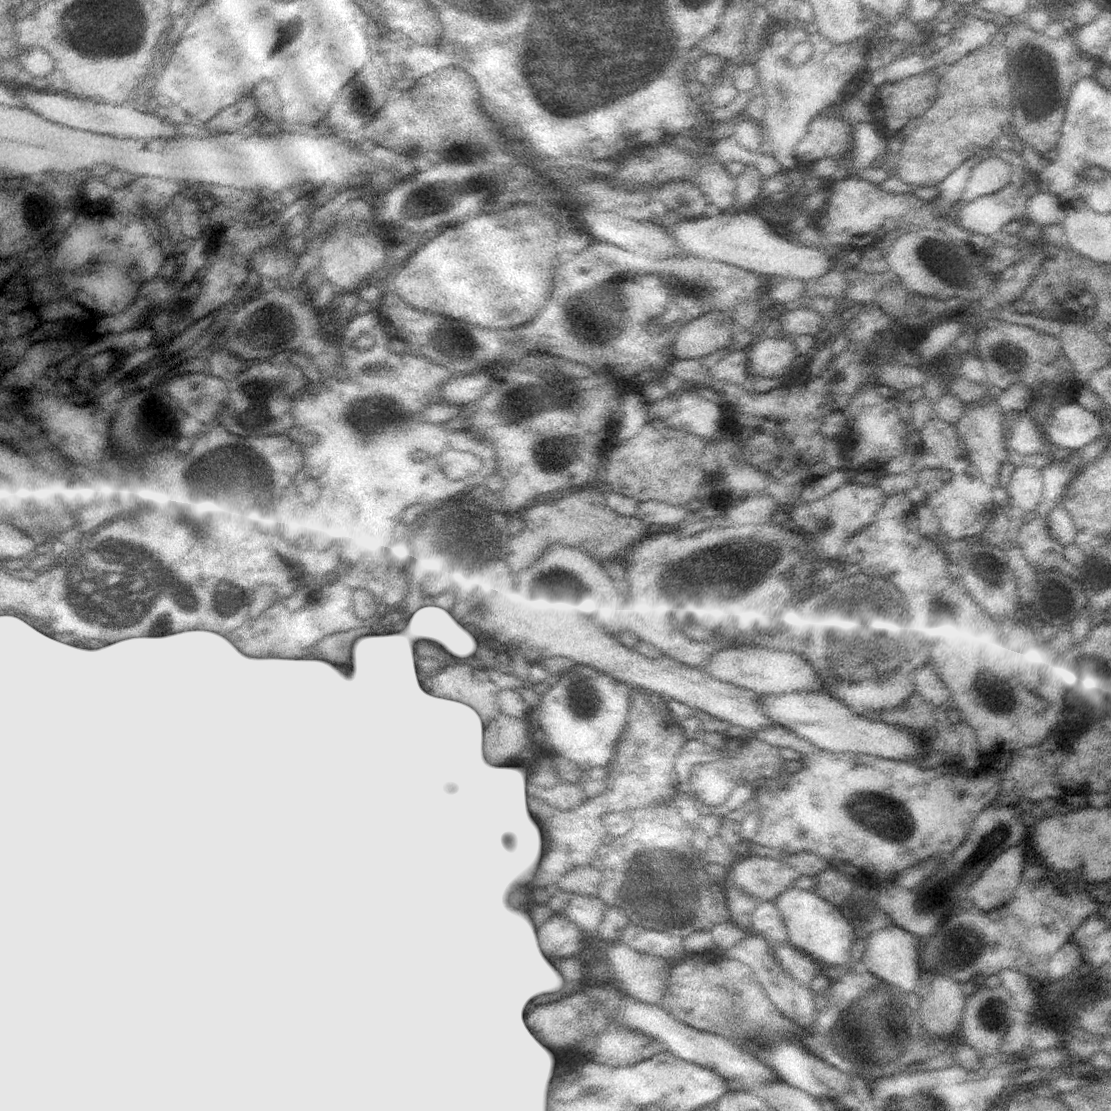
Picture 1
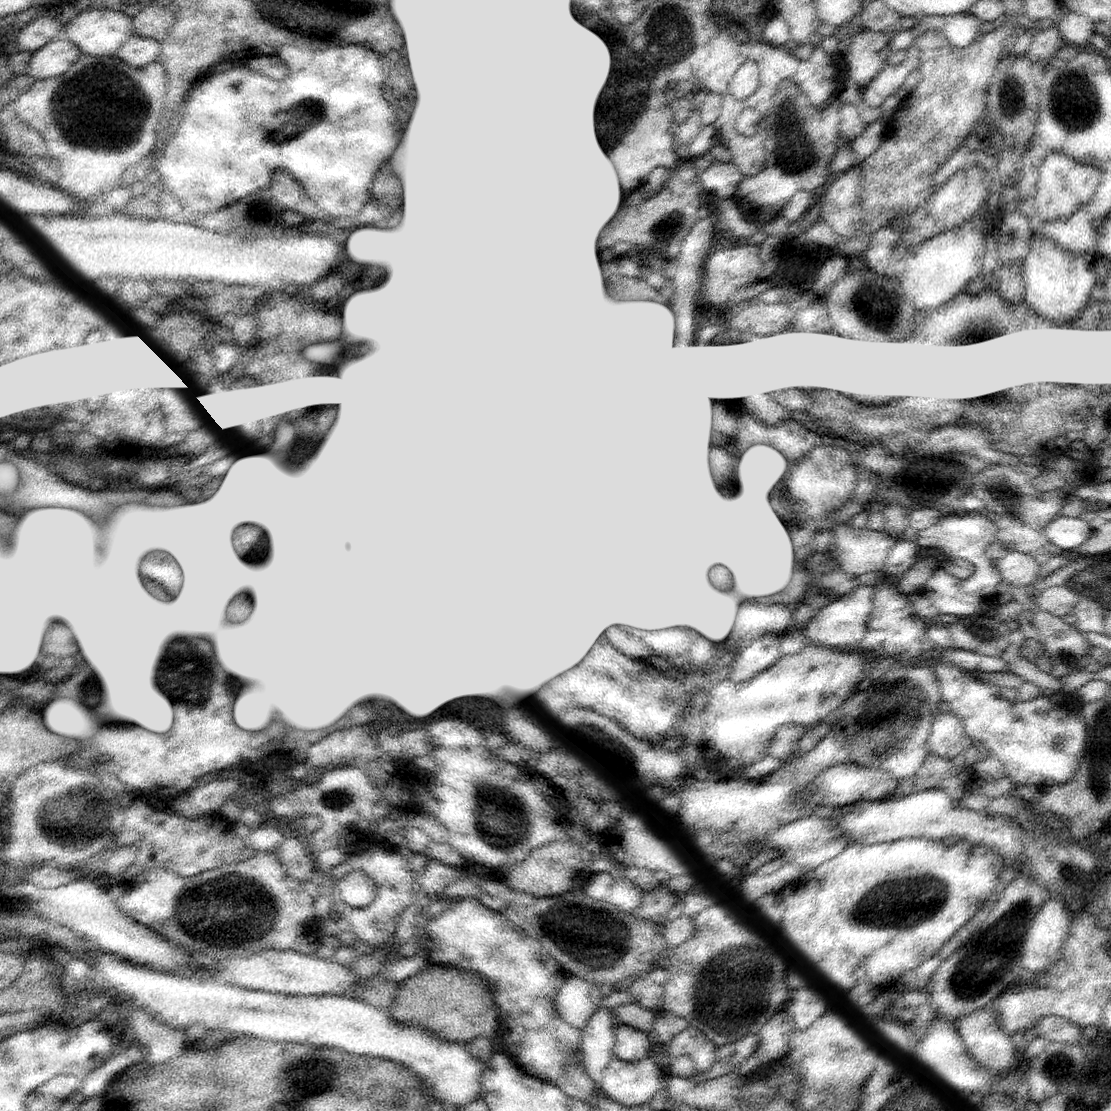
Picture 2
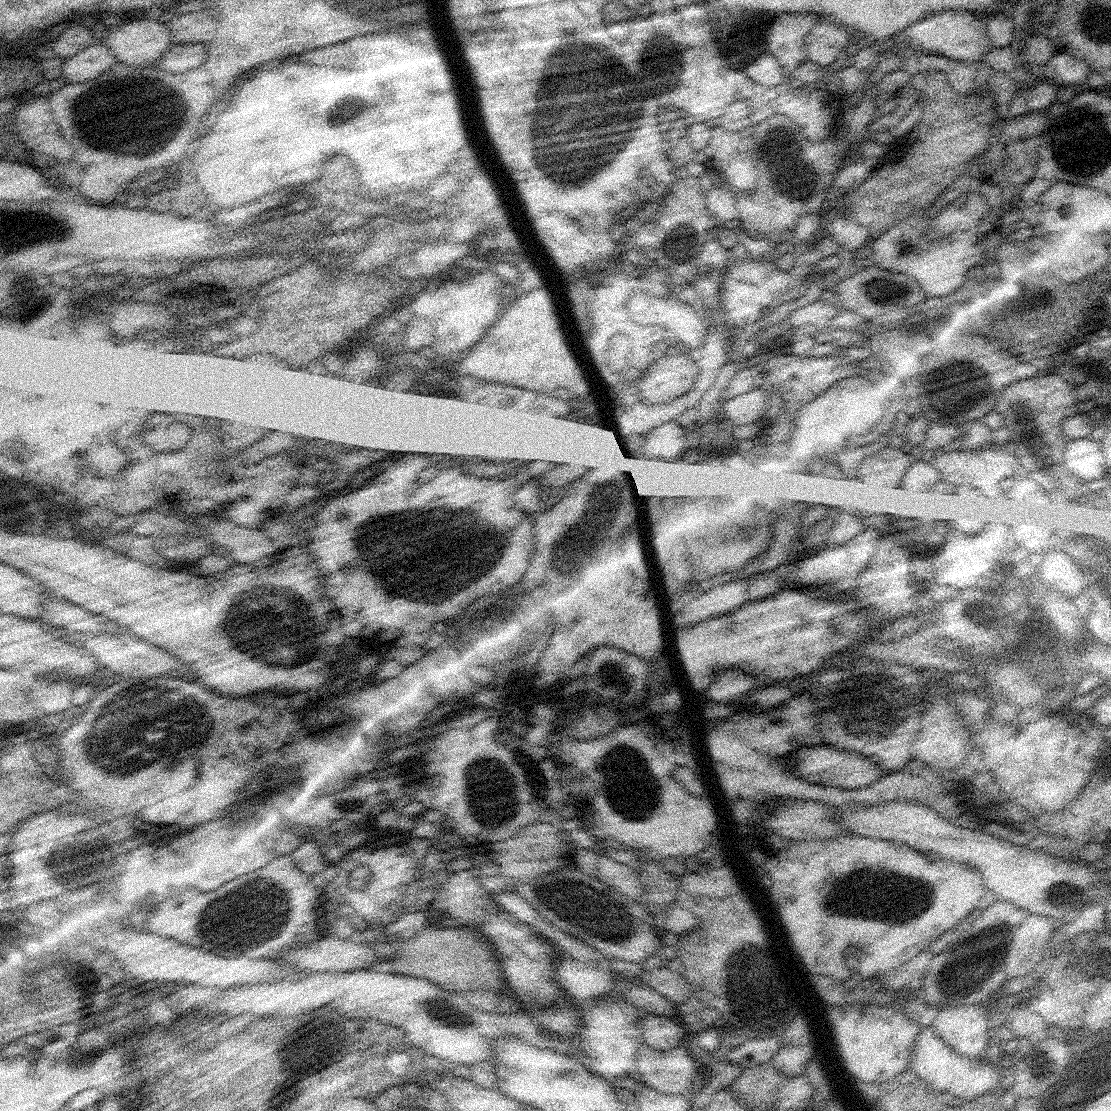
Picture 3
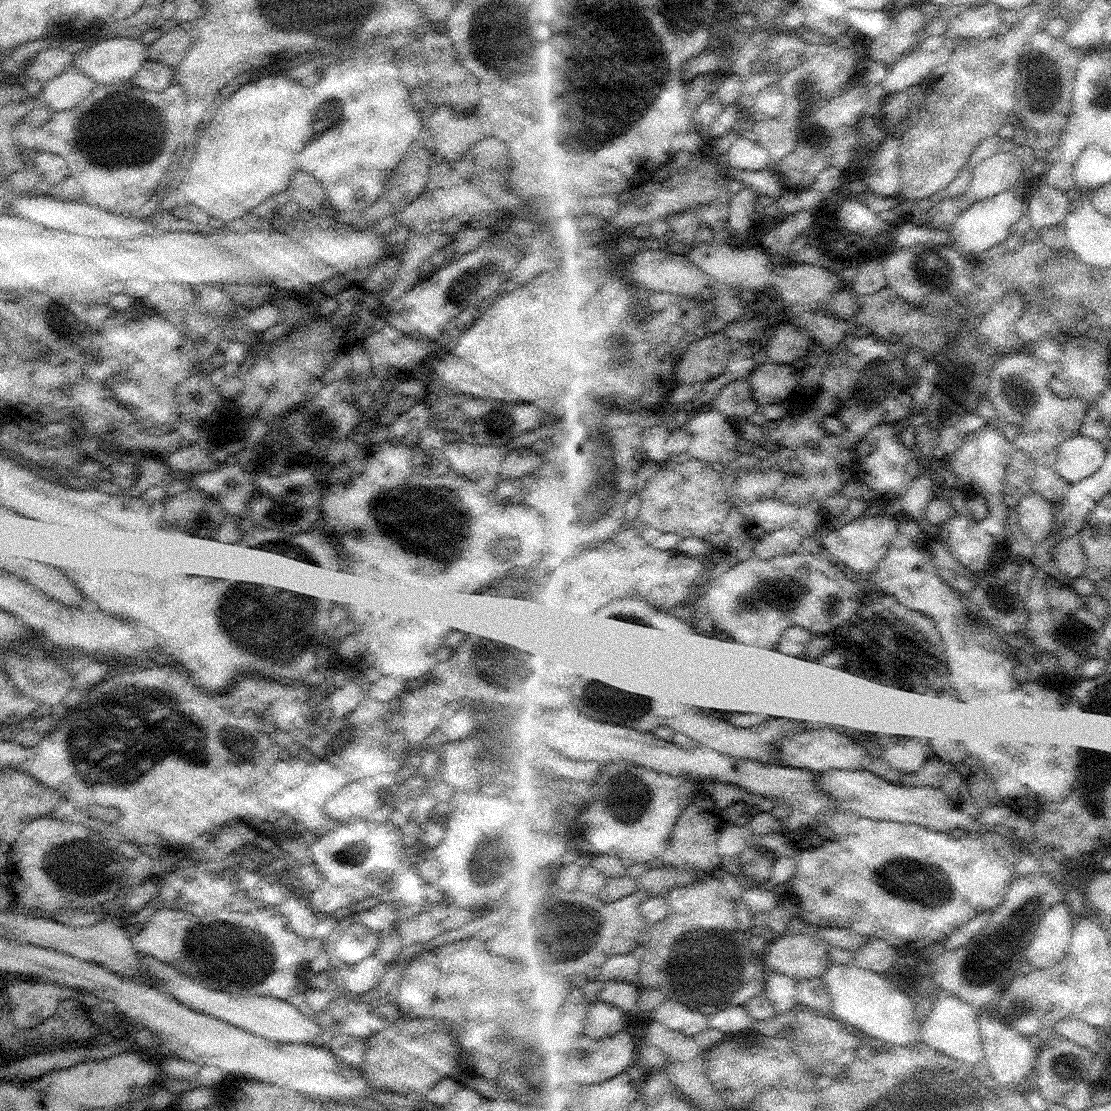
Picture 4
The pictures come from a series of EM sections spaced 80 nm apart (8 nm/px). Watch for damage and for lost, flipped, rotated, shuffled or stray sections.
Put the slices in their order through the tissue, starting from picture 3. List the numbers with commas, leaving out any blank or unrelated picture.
3, 2, 4, 1

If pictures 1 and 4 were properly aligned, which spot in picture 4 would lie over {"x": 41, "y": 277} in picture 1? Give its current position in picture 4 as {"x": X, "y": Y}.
{"x": 77, "y": 389}

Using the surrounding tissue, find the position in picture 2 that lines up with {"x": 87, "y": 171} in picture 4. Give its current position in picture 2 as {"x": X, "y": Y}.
{"x": 66, "y": 147}

